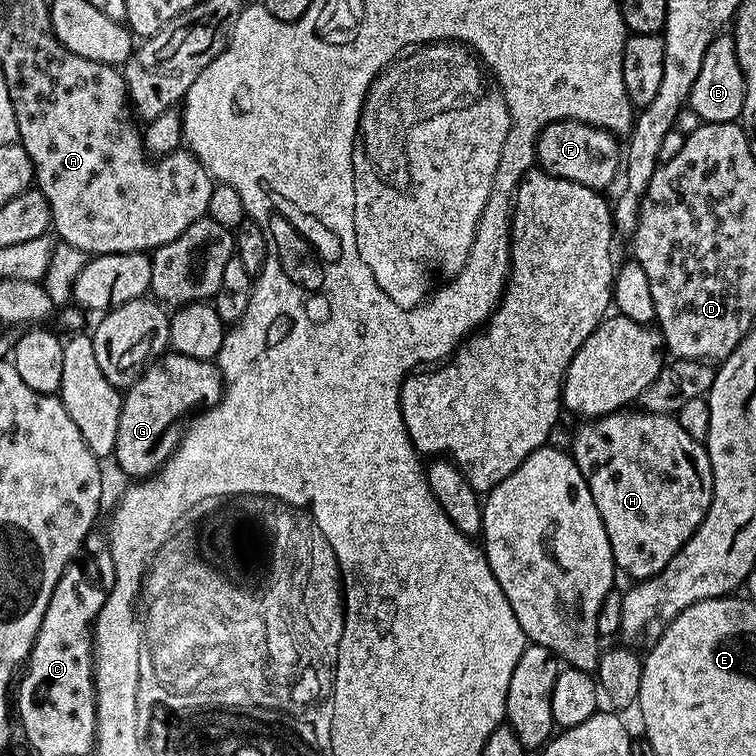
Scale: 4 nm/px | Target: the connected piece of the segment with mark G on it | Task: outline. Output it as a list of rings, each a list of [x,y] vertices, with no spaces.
[[[173,351],[155,360],[123,393],[114,453],[117,466],[136,482],[155,476],[180,445],[180,423],[213,408],[224,396],[224,386],[219,363]]]

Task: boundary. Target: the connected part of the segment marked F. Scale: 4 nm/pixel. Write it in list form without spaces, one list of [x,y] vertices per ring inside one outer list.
[[[556,120],[552,124],[547,124],[540,131],[539,138],[536,139],[536,164],[544,172],[551,176],[566,178],[570,182],[578,182],[587,188],[605,190],[612,183],[617,183],[618,173],[622,168],[622,144],[620,144],[613,133],[607,132],[605,128],[596,128],[593,124],[583,124],[581,120]]]

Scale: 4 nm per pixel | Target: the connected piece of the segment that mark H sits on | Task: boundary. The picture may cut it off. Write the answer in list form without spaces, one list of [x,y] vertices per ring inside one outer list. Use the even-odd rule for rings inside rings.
[[[621,410],[611,412],[608,416],[597,416],[588,418],[583,421],[584,424],[572,436],[572,448],[570,447],[570,455],[572,460],[578,466],[578,470],[582,470],[582,478],[586,478],[586,482],[590,486],[590,494],[594,494],[594,506],[598,506],[598,514],[602,514],[602,522],[606,526],[606,534],[610,538],[610,546],[612,547],[612,557],[616,563],[617,569],[621,573],[624,572],[628,576],[633,576],[633,581],[639,582],[648,580],[651,576],[656,576],[664,569],[674,558],[674,554],[680,552],[680,547],[691,538],[698,530],[698,526],[706,518],[708,507],[712,501],[712,467],[710,466],[710,458],[708,457],[707,447],[703,443],[700,444],[679,424],[675,415],[664,415],[662,413],[648,413],[641,410]]]

